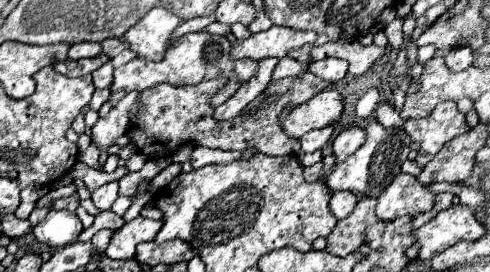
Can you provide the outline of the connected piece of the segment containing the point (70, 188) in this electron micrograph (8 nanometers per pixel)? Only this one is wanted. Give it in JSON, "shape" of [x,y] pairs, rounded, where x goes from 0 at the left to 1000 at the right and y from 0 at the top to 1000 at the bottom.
{"shape":[[[151,676],[129,684],[118,695],[102,702],[90,724],[82,724],[82,732],[78,732],[78,739],[73,743],[73,761],[88,761],[116,732],[157,717],[159,717],[157,695]]]}

